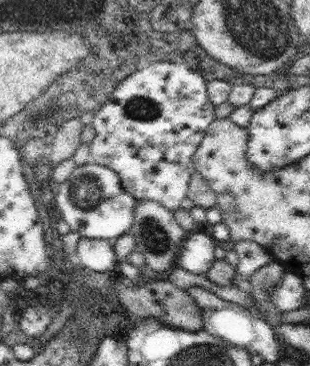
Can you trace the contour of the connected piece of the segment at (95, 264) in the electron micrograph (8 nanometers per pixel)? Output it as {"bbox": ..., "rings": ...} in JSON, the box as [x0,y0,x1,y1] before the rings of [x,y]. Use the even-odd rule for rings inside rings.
{"bbox":[76,237,119,271],"rings":[[[81,237],[76,246],[76,255],[81,260],[81,265],[93,271],[117,270],[119,261],[115,257],[113,242],[106,239]]]}

